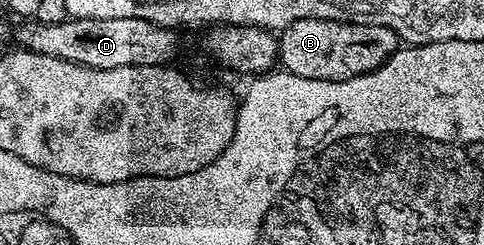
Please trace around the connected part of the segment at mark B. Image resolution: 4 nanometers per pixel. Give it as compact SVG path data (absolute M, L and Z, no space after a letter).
M304 19L282 27L277 41L280 66L295 77L319 81L347 81L381 67L398 50L397 34L383 25L340 23L330 19Z

